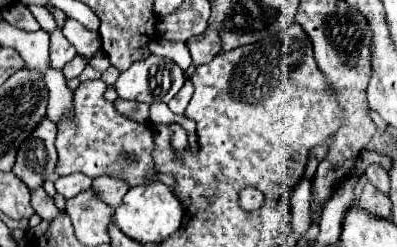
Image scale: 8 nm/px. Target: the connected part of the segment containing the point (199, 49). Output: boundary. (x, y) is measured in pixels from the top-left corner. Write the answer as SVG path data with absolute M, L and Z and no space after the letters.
M211 30L211 32L205 32L203 34L203 40L199 42L189 42L189 52L191 52L191 58L193 58L193 64L199 66L203 62L209 62L215 54L219 54L219 36Z

